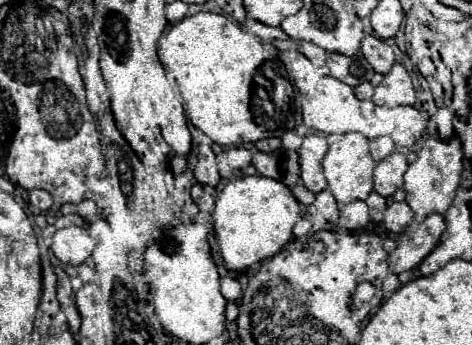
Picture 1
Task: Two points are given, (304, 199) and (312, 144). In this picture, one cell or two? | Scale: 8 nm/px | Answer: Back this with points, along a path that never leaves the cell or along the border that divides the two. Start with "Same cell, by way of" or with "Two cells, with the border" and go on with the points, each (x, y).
Two cells, with the border (302, 182), (311, 191), (313, 191), (314, 194), (316, 194)

